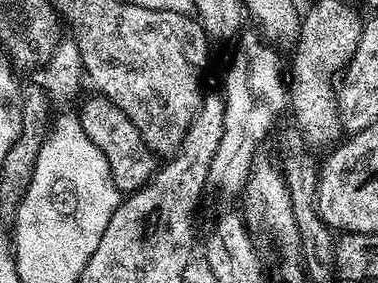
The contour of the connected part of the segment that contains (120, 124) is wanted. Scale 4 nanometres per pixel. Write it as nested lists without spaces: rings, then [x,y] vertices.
[[[94,97],[85,99],[83,107],[78,107],[77,113],[81,120],[81,128],[85,128],[85,136],[89,136],[89,140],[93,140],[93,144],[97,144],[97,148],[101,148],[111,169],[113,186],[116,186],[121,192],[140,190],[146,182],[151,181],[151,177],[156,172],[156,155],[152,154],[151,150],[144,145],[137,128],[131,123],[129,116],[125,116],[125,112],[121,112],[121,108],[114,106],[108,98]]]

